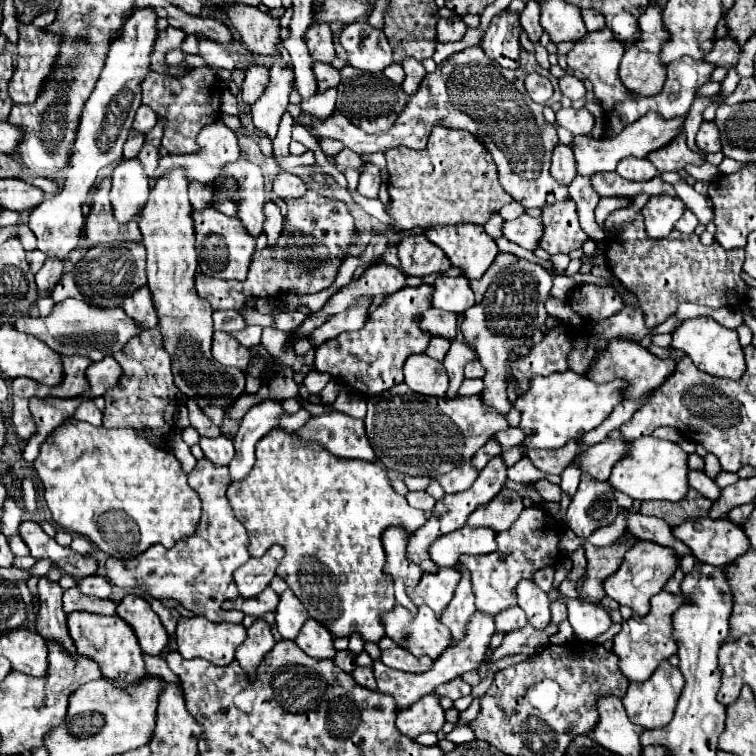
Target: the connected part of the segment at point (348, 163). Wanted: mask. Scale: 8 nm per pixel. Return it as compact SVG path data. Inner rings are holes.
M343 148L337 156L335 156L335 164L339 168L339 172L343 172L345 168L359 168L361 166L361 156L353 154L353 150Z

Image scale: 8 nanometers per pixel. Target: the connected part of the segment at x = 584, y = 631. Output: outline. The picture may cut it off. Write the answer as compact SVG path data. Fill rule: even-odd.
M559 586L555 588L559 594L559 602L563 602L567 606L567 620L575 632L575 638L585 640L585 642L595 642L597 636L601 636L603 632L609 630L611 626L611 618L605 610L593 606L591 602L585 602L581 598L567 598Z

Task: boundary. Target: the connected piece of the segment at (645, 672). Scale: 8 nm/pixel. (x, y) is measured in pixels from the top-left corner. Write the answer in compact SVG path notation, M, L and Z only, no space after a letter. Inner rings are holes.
M661 591L650 599L650 611L645 616L633 614L623 622L621 632L613 638L613 652L619 656L619 670L625 672L625 678L633 682L645 682L655 668L665 662L669 656L677 654L677 644L673 642L672 614L685 602L683 594L671 594Z

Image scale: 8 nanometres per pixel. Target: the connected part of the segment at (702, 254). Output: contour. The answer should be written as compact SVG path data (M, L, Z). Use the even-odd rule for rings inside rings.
M641 216L629 222L619 232L621 238L613 238L607 244L607 264L613 274L637 296L641 310L645 312L645 324L649 330L655 324L667 320L681 302L703 304L709 308L735 308L745 302L749 286L741 278L743 248L725 250L719 242L705 246L697 234L671 232L669 238L655 240L645 234Z

